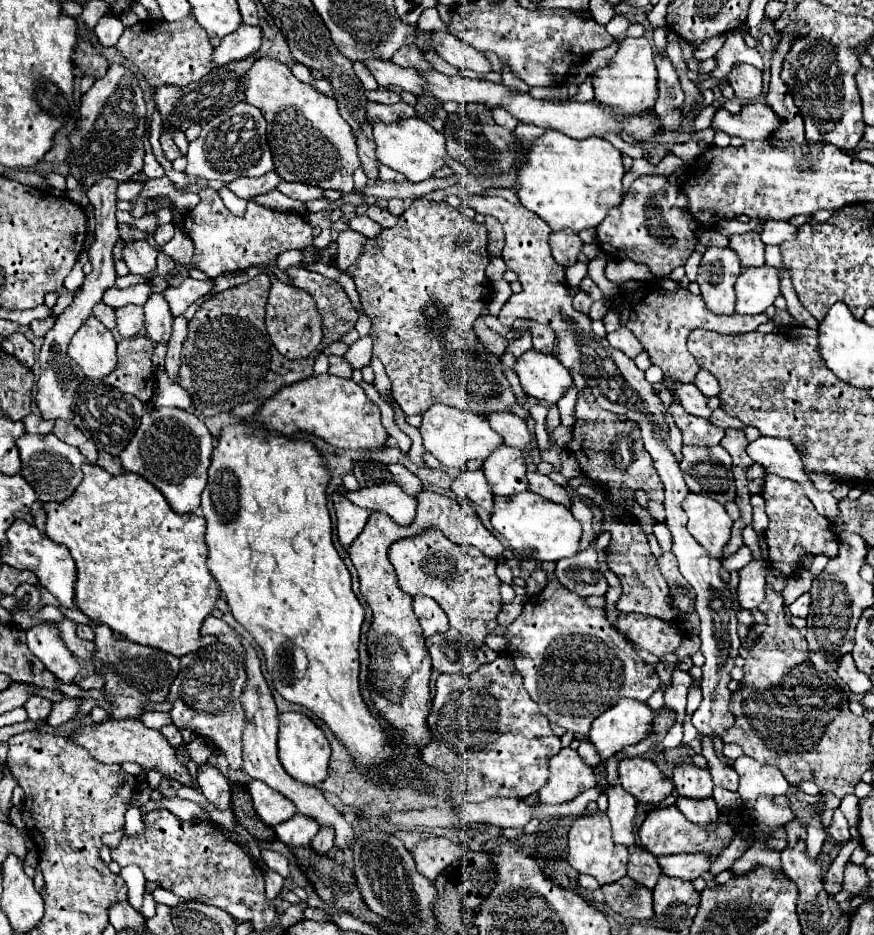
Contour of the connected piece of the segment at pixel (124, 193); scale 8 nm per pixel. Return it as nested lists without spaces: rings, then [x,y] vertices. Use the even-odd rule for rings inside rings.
[[[141,179],[125,181],[125,183],[121,183],[121,185],[117,187],[117,197],[119,197],[121,201],[131,201],[131,199],[135,199],[135,197],[141,193],[143,185],[145,185],[145,183],[143,183]]]

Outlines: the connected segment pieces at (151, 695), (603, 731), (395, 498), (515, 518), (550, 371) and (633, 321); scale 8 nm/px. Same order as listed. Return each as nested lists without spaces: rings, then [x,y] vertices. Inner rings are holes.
[[[61,609],[61,613],[69,619],[73,619],[75,623],[85,623],[89,627],[93,627],[95,631],[95,645],[97,645],[97,653],[93,657],[93,665],[97,667],[97,671],[105,673],[107,681],[105,681],[105,691],[111,697],[113,703],[113,711],[109,713],[113,719],[125,719],[125,717],[139,717],[143,711],[141,707],[145,703],[151,701],[165,701],[167,691],[173,683],[173,679],[179,673],[179,657],[169,655],[161,649],[153,649],[153,647],[145,647],[133,641],[115,641],[111,637],[111,629],[109,625],[95,625],[93,621],[89,621],[89,617],[81,611],[73,611],[73,609]]]
[[[619,701],[609,713],[601,713],[591,725],[589,741],[603,761],[613,757],[621,747],[639,743],[649,733],[653,715],[641,701]]]
[[[379,485],[379,487],[363,487],[359,491],[349,491],[349,499],[365,507],[369,511],[379,511],[389,515],[397,525],[411,525],[417,515],[417,501],[401,491],[399,485]]]
[[[531,491],[511,497],[495,497],[491,525],[507,539],[517,555],[535,561],[559,561],[563,557],[573,557],[579,551],[583,535],[581,523],[573,517],[569,509],[559,503],[547,501]]]
[[[533,349],[517,359],[515,373],[519,375],[523,391],[547,405],[555,405],[573,387],[569,369],[555,355],[543,355]]]
[[[643,285],[639,291],[633,293],[619,293],[615,299],[611,299],[611,305],[615,305],[621,327],[627,327],[647,349],[651,361],[659,365],[665,375],[677,377],[679,381],[693,383],[695,373],[699,371],[699,365],[695,365],[693,355],[687,351],[687,335],[695,327],[705,327],[719,333],[747,333],[755,331],[761,323],[769,323],[771,317],[767,313],[759,315],[715,315],[707,309],[701,295],[693,295],[689,289],[679,289],[677,293],[661,293],[651,285]]]

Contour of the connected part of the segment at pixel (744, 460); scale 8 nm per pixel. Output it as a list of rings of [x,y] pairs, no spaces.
[[[727,429],[721,445],[729,451],[734,467],[748,469],[754,463],[746,453],[749,441],[741,429]]]

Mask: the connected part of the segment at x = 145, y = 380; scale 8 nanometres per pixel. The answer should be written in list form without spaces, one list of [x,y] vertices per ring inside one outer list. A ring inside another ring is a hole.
[[[137,335],[133,339],[123,339],[117,347],[119,365],[115,373],[105,379],[105,383],[149,403],[155,389],[155,373],[151,363],[153,351],[155,343],[149,337]]]

